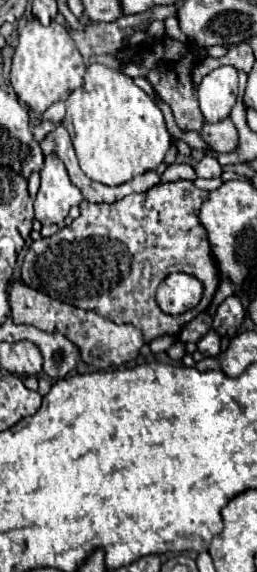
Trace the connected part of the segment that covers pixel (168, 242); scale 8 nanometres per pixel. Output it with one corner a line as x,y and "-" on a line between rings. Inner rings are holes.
176,180
170,184
160,182
142,194
130,194
114,204
90,204
84,200
80,204
80,216
70,226
58,230
50,238
40,238
32,242
22,264
22,282
60,302
110,318
116,324
134,324
142,330
146,344
164,334
178,336
180,328
186,322
190,322
194,316
210,306
220,284
220,272
210,252
208,234
198,218
200,206
206,202
208,196
210,194
196,188
194,182
-
172,272
186,272
204,284
200,304
176,316
164,314
156,304
156,288
160,280
164,280

